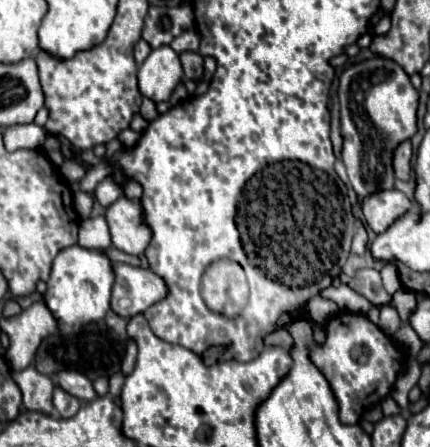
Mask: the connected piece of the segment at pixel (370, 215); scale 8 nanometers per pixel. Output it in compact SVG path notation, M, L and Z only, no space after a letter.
M380 190L362 202L362 214L366 224L374 232L384 232L398 220L398 216L406 214L412 208L412 202L400 190Z

